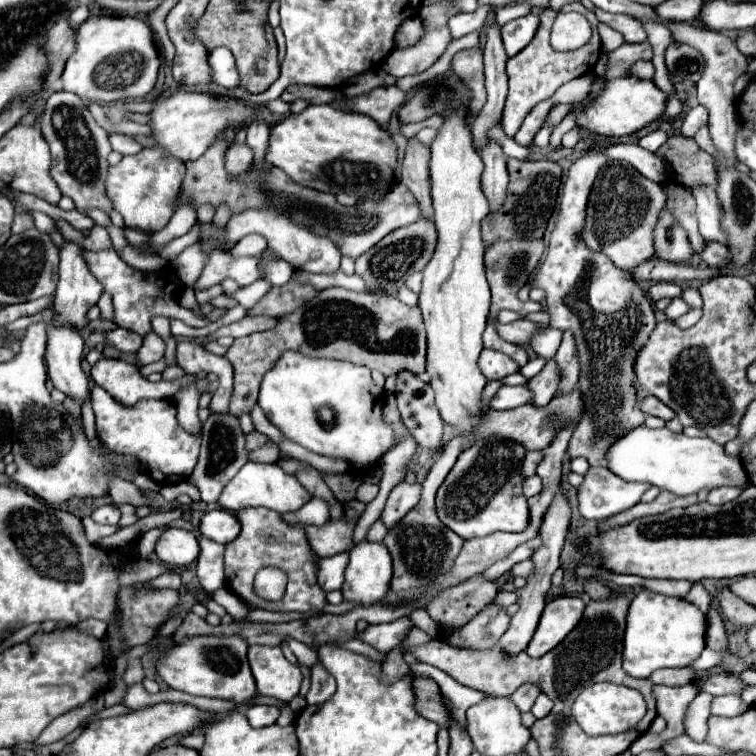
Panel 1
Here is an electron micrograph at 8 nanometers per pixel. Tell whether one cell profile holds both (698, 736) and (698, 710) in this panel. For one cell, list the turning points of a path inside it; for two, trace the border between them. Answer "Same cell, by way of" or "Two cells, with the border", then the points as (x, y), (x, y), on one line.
Same cell, by way of (696, 723)

